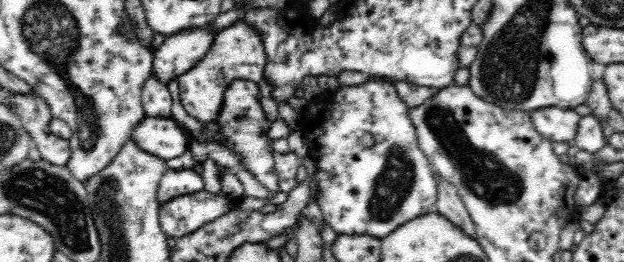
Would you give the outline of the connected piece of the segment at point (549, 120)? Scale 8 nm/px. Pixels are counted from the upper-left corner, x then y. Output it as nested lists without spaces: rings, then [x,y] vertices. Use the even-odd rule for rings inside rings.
[[[545,107],[529,112],[536,131],[551,141],[574,142],[581,116],[572,108]]]

